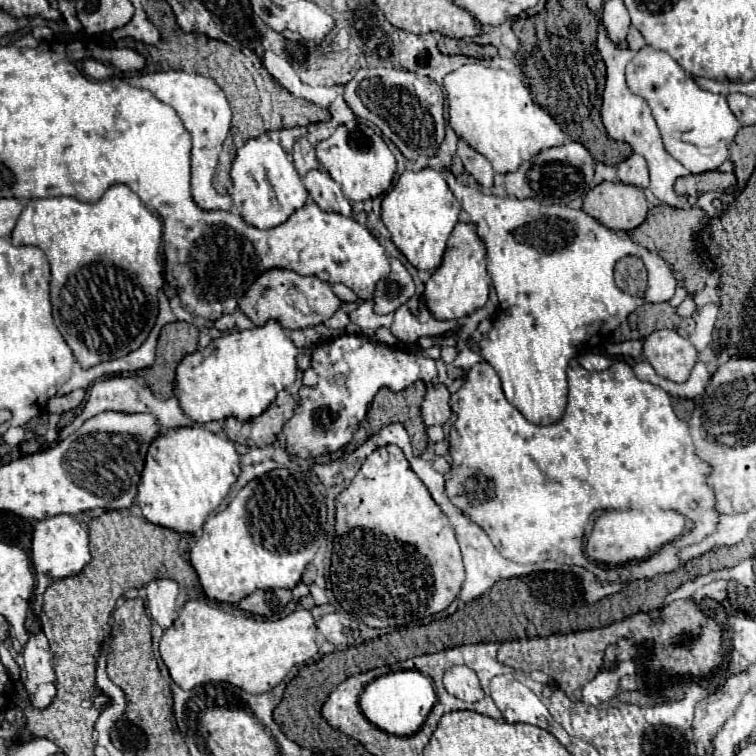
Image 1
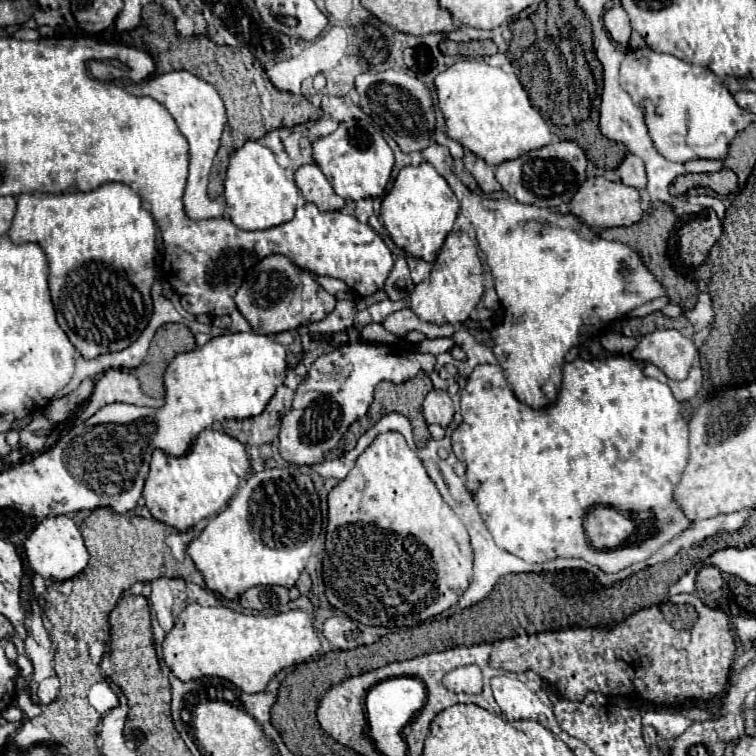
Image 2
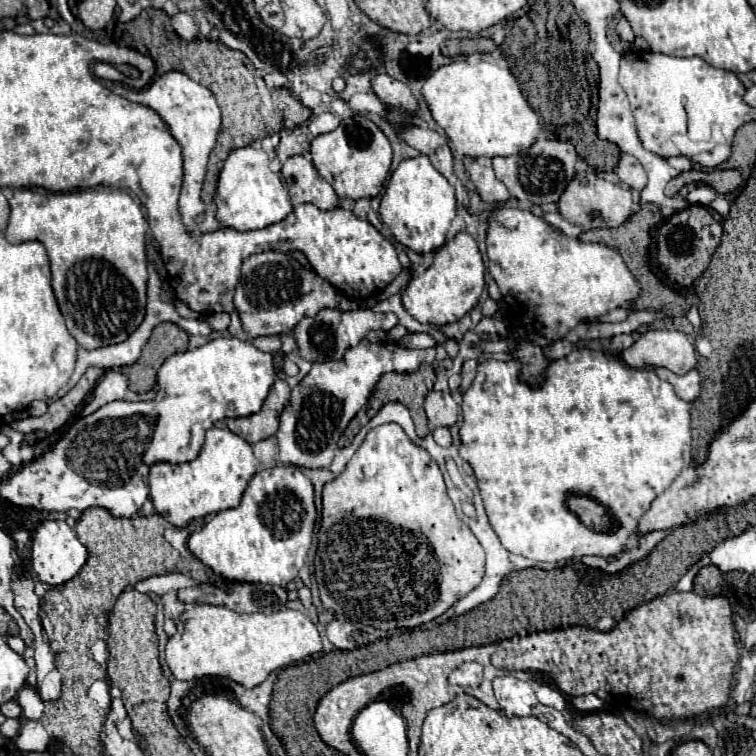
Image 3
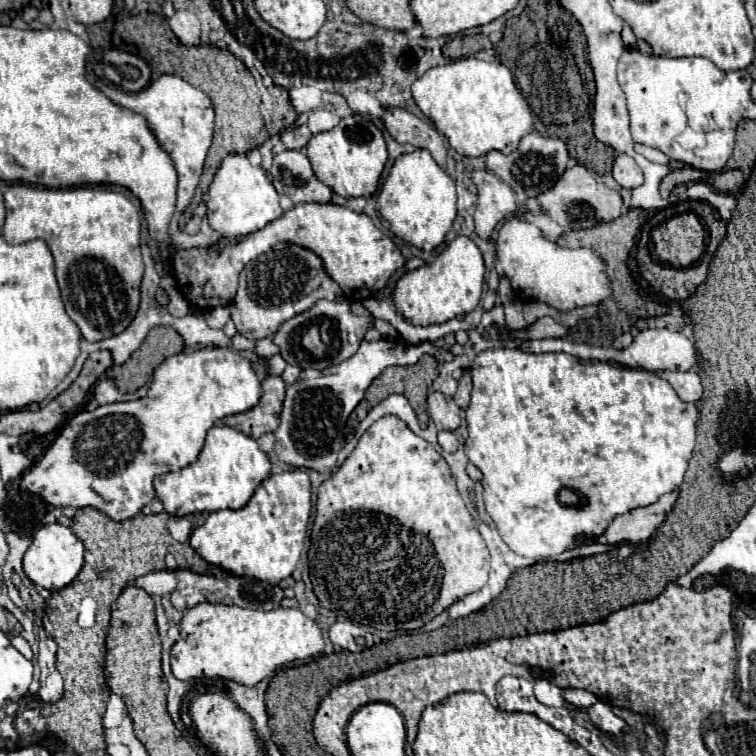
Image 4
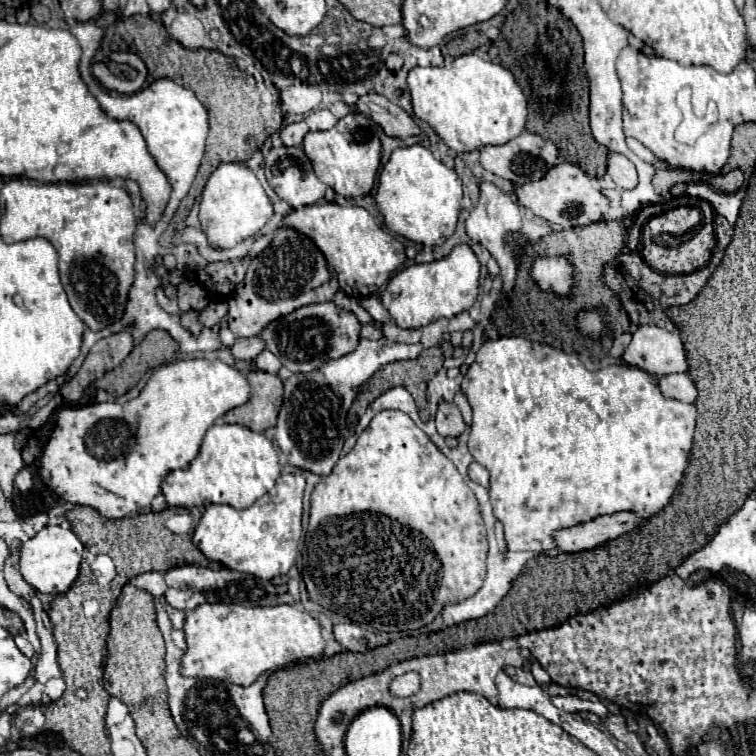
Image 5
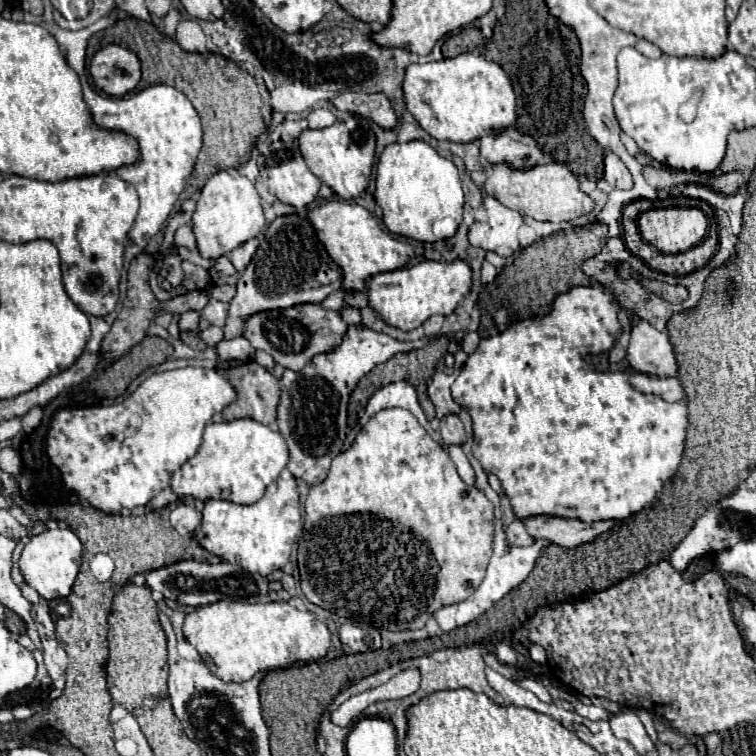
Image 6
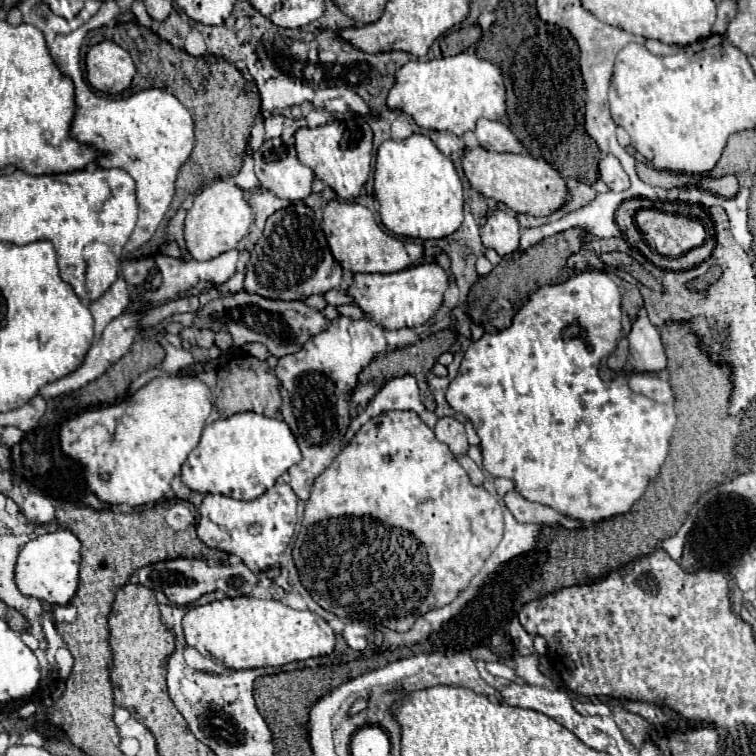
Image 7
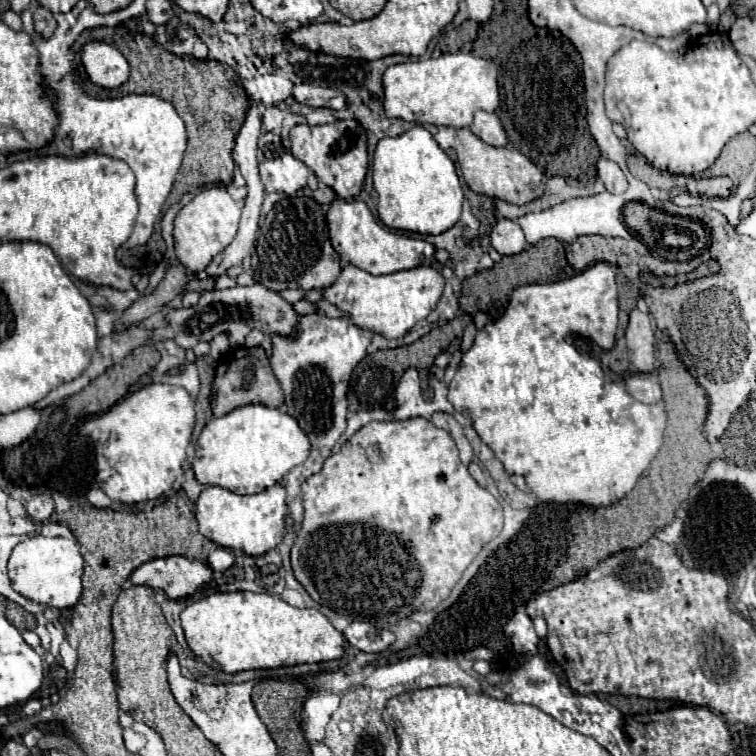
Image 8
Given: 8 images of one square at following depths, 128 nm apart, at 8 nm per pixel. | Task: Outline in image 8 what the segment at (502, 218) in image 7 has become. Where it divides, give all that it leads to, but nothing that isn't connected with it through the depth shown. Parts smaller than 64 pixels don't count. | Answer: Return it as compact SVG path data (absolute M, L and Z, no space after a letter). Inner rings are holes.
M498 220L494 230L490 232L490 240L492 246L502 254L502 256L510 256L510 254L520 254L528 242L524 238L522 228L514 222L514 220Z

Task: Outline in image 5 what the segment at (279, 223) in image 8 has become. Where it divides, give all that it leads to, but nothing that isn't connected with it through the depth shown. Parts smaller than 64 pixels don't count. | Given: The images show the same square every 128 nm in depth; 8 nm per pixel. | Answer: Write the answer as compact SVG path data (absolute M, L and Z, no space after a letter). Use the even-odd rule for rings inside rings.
M280 226L274 240L252 258L246 278L234 288L228 304L228 328L238 336L258 336L272 320L294 312L300 306L328 302L338 290L334 270L328 266L320 248L302 232Z

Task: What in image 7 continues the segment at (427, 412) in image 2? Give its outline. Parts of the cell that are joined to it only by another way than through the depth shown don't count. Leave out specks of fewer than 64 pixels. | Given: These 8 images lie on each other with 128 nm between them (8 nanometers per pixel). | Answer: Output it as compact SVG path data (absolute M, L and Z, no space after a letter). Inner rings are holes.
M440 418L434 426L436 438L444 444L450 446L450 450L456 456L462 456L468 452L468 440L466 440L466 432L464 432L464 424L454 420L454 418Z

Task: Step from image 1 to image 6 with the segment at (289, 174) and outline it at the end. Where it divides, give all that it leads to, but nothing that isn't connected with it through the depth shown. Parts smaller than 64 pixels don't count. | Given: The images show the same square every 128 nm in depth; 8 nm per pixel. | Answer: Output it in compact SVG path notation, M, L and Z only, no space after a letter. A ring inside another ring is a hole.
M228 170L216 172L214 176L208 178L204 188L200 190L200 198L192 214L192 232L198 242L198 252L202 258L210 258L210 260L230 254L246 240L256 238L264 228L264 224L266 220L254 184L248 178Z

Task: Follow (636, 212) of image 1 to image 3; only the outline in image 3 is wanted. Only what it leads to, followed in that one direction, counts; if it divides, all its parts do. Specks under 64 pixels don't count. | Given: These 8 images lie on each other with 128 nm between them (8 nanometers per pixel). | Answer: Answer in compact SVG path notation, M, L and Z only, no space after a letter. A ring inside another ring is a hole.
M594 170L576 172L576 176L570 180L570 186L562 192L562 198L556 202L558 212L570 222L582 226L582 230L592 228L608 228L608 226L620 226L632 212L632 194L628 186L612 184L596 176Z

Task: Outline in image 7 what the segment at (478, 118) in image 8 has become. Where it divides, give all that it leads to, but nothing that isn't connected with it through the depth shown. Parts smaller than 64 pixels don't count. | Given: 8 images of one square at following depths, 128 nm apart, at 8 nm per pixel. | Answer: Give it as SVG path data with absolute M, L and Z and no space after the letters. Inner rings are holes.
M480 118L476 122L474 134L476 134L480 146L486 148L486 150L492 150L492 152L514 152L514 154L524 152L520 140L502 122Z

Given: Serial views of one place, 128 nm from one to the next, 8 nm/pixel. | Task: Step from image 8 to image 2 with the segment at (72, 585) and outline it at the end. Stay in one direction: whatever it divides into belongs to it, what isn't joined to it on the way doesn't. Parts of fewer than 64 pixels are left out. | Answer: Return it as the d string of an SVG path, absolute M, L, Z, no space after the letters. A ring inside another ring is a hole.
M54 516L42 520L34 528L34 532L24 540L24 548L26 548L26 558L30 568L36 574L40 574L44 580L52 580L52 582L68 580L80 574L88 564L88 550L84 546L82 534L74 524L74 520L70 520L68 516Z

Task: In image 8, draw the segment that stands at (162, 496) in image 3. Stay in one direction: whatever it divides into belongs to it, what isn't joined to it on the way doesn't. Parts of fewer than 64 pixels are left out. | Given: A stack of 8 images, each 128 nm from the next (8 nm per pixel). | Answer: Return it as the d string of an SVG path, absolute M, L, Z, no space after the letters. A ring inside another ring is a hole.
M246 404L226 416L212 418L198 442L194 458L196 480L206 486L222 486L234 494L258 494L280 482L294 466L308 458L310 440L306 432L280 408Z

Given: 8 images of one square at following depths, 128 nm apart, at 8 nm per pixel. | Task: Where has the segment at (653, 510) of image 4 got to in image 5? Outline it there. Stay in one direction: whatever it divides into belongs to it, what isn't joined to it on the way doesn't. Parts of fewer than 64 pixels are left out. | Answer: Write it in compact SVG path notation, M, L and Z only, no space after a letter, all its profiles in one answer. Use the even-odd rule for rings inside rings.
M618 512L610 516L598 516L586 524L560 528L554 532L554 542L562 552L580 552L600 546L602 542L614 540L644 520L634 512Z

